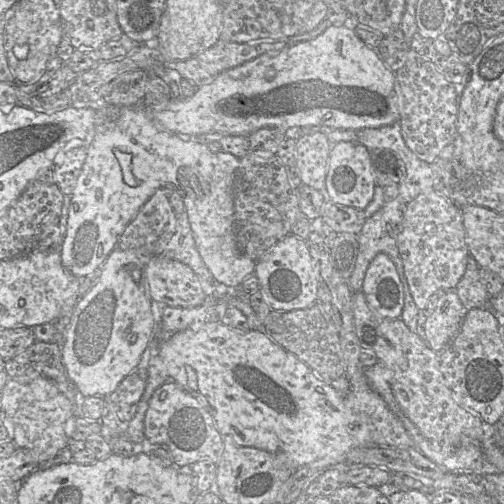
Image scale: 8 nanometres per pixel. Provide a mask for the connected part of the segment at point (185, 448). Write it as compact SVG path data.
M173 380L154 390L144 418L144 436L146 445L166 445L176 468L189 468L202 459L209 459L217 466L223 451L222 435L210 413L196 397Z

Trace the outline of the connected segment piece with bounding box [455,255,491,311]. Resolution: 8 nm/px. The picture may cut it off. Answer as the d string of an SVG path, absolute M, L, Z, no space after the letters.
M469 255L466 271L455 288L467 311L474 308L490 309L491 298L481 283L479 268L477 261Z

